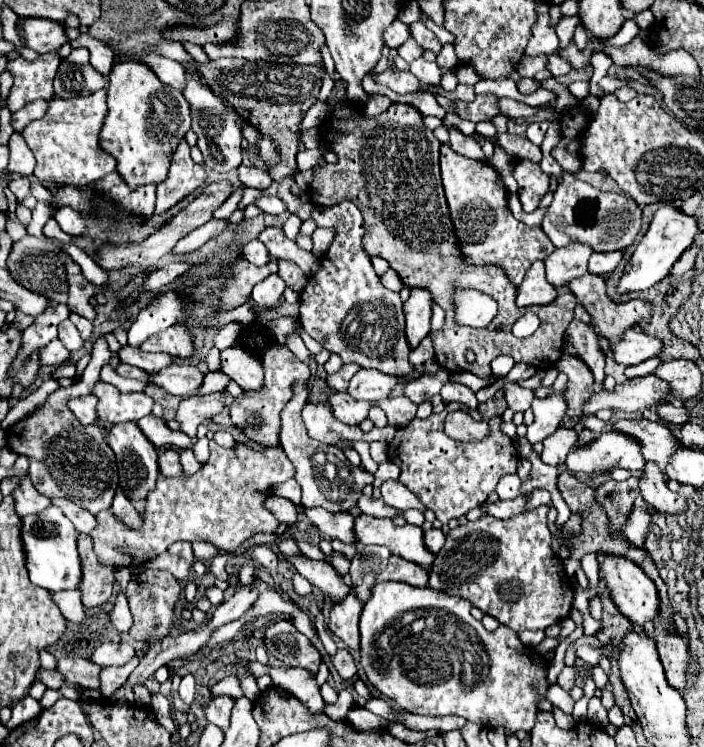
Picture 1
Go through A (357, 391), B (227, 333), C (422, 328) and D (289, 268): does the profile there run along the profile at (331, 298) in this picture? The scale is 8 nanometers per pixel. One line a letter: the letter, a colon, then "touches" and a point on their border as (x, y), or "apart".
A: touches (380, 370)
B: apart
C: touches (405, 327)
D: touches (304, 286)

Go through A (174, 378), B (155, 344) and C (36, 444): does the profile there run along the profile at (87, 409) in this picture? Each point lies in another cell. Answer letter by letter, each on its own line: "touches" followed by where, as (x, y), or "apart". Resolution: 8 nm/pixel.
A: apart
B: apart
C: touches (75, 413)

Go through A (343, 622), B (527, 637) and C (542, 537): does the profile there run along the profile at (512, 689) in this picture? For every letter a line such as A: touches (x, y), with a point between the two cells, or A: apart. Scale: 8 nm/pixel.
A: touches (359, 629)
B: touches (523, 642)
C: touches (450, 594)

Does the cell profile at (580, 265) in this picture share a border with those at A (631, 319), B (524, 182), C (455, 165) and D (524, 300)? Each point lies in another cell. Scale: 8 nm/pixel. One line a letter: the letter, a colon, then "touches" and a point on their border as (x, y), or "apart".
A: touches (575, 279)
B: apart
C: touches (550, 254)
D: touches (547, 279)

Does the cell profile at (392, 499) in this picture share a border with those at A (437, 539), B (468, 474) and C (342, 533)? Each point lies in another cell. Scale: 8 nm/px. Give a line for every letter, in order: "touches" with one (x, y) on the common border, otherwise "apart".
A: apart
B: touches (413, 492)
C: apart

